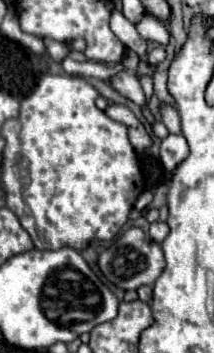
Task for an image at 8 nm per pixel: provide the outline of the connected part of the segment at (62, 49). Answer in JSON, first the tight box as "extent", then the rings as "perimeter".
{"extent":[43,37,69,61],"perimeter":[[[43,37],[43,43],[45,43],[47,51],[49,51],[49,57],[53,57],[55,61],[61,61],[69,53],[67,43],[61,43],[61,41],[55,41],[55,39],[49,39],[49,37]]]}

